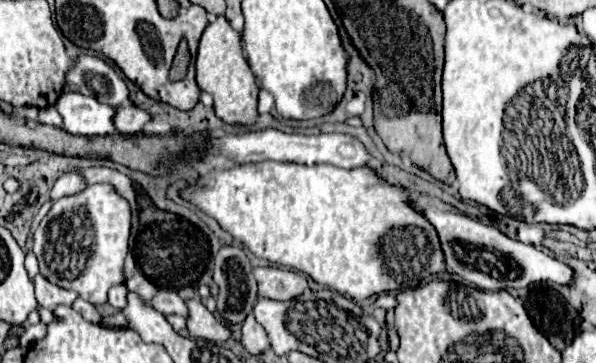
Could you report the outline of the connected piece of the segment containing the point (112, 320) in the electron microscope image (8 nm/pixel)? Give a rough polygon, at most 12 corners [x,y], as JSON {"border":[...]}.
{"border":[[122,312],[106,316],[104,327],[112,329],[126,328],[128,321]]}

